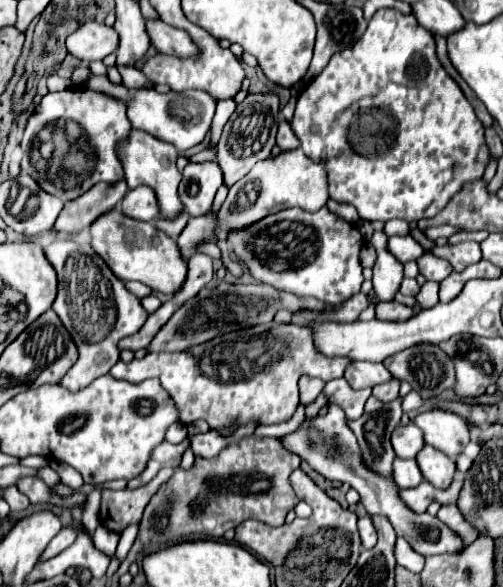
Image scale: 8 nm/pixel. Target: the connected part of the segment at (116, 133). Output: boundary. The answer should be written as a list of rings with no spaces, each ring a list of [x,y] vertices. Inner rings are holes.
[[[68,88],[68,90],[62,90],[62,92],[50,92],[40,100],[34,114],[30,116],[30,120],[26,124],[26,130],[24,130],[22,146],[30,146],[32,138],[46,124],[54,124],[56,120],[72,120],[72,122],[80,124],[80,128],[86,132],[88,142],[90,142],[90,146],[96,154],[94,168],[92,168],[92,172],[86,180],[80,180],[70,190],[66,190],[62,186],[62,200],[72,200],[72,198],[84,194],[88,188],[92,188],[98,182],[118,182],[120,178],[124,178],[122,162],[116,156],[116,142],[130,132],[130,122],[128,122],[128,116],[126,116],[124,102],[116,102],[116,98],[108,98],[108,94],[96,94],[96,90],[84,90],[84,88]]]

